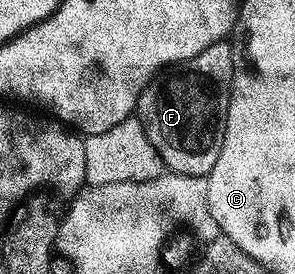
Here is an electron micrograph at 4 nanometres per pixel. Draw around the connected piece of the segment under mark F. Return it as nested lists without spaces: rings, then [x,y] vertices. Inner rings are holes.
[[[222,42],[207,46],[207,50],[195,54],[195,58],[162,68],[141,91],[136,115],[168,171],[208,177],[223,146],[231,89],[233,45]]]

